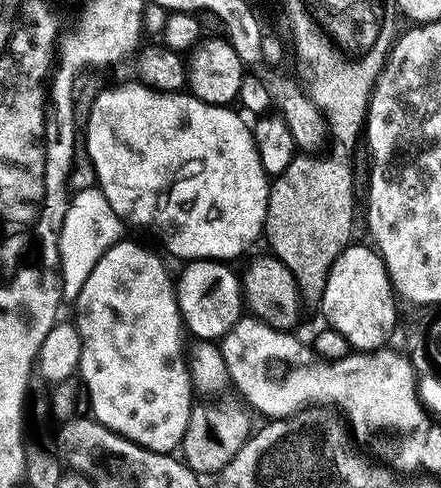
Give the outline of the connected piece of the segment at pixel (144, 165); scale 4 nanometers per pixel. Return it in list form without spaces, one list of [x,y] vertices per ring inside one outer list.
[[[133,83],[134,85],[118,85],[115,89],[106,89],[94,102],[90,105],[90,114],[86,117],[86,153],[90,156],[90,161],[94,164],[94,173],[98,176],[98,181],[96,181],[97,188],[101,189],[104,197],[111,204],[112,211],[116,213],[118,217],[122,219],[123,222],[129,223],[131,225],[147,225],[156,236],[162,240],[162,245],[171,253],[174,257],[186,257],[187,262],[191,261],[221,261],[223,263],[233,262],[233,257],[238,257],[254,240],[261,238],[263,236],[266,227],[266,208],[268,207],[268,195],[270,194],[270,183],[271,178],[264,171],[262,164],[260,163],[260,155],[258,154],[258,148],[254,142],[254,134],[252,132],[251,126],[249,124],[245,125],[240,118],[237,117],[233,112],[233,108],[227,107],[225,105],[206,105],[200,99],[196,99],[188,91],[179,91],[176,93],[155,93],[154,90],[149,89],[146,85],[141,83]]]

